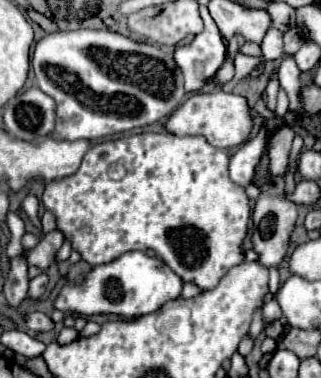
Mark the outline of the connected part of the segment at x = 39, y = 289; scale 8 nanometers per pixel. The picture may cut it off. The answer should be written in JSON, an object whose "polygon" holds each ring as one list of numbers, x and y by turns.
{"polygon":[[40,273,38,277,34,277,32,281,30,281,30,291,28,291,28,295,30,295,30,299,40,299,42,297,42,293,46,291,46,283,48,283,48,275,46,273]]}

